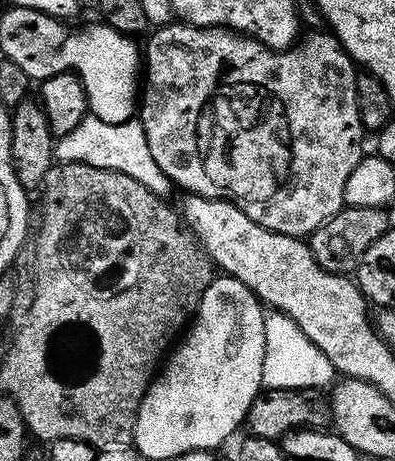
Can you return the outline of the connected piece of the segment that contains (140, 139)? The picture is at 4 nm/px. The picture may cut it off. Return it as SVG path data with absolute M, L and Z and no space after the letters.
M86 117L74 132L59 139L54 146L54 154L61 162L81 162L98 168L110 168L114 172L122 172L138 184L142 184L150 192L161 196L167 195L170 189L168 177L158 168L154 156L150 156L150 144L146 144L146 132L138 120L122 124L106 124L106 120Z

